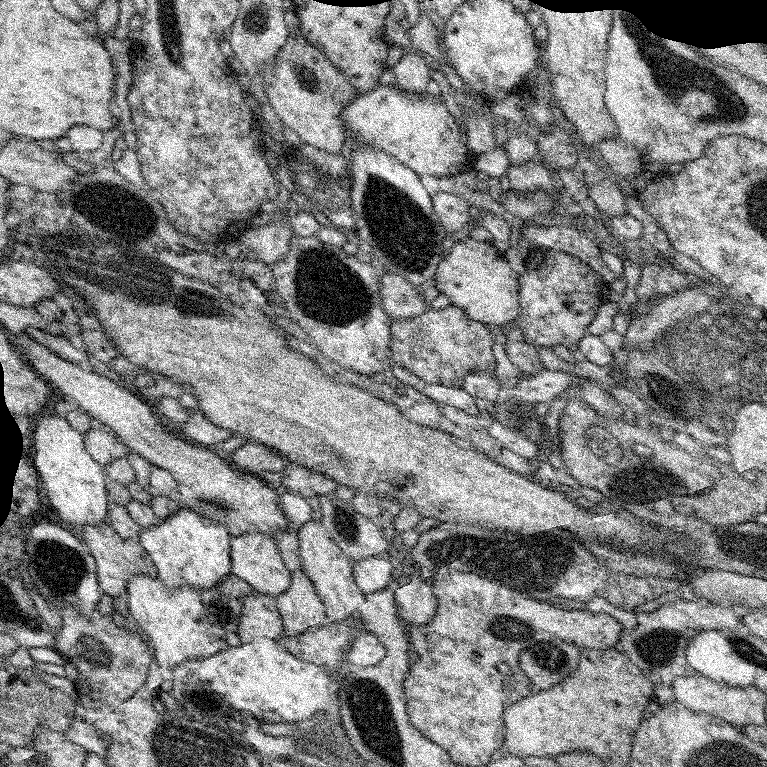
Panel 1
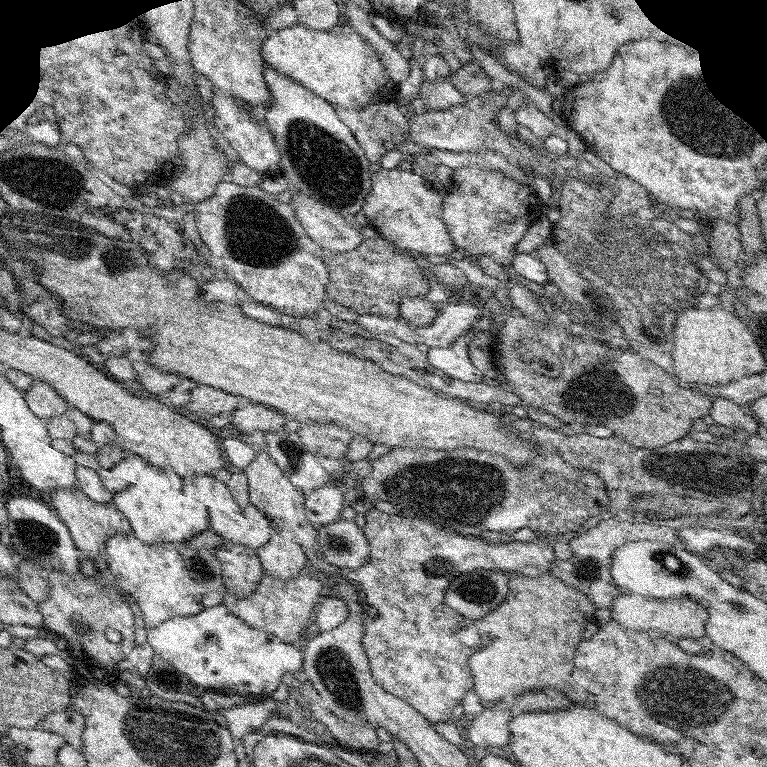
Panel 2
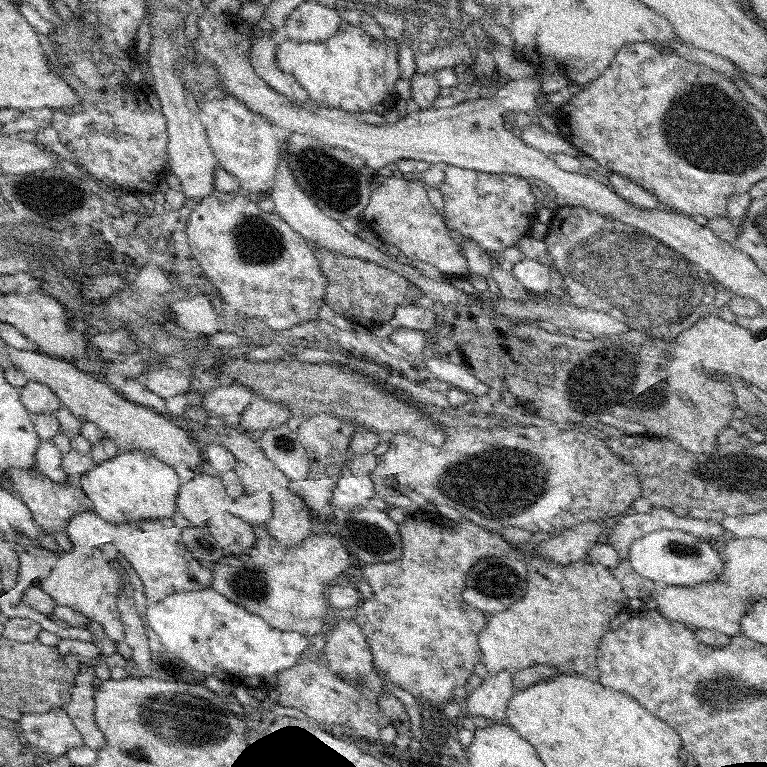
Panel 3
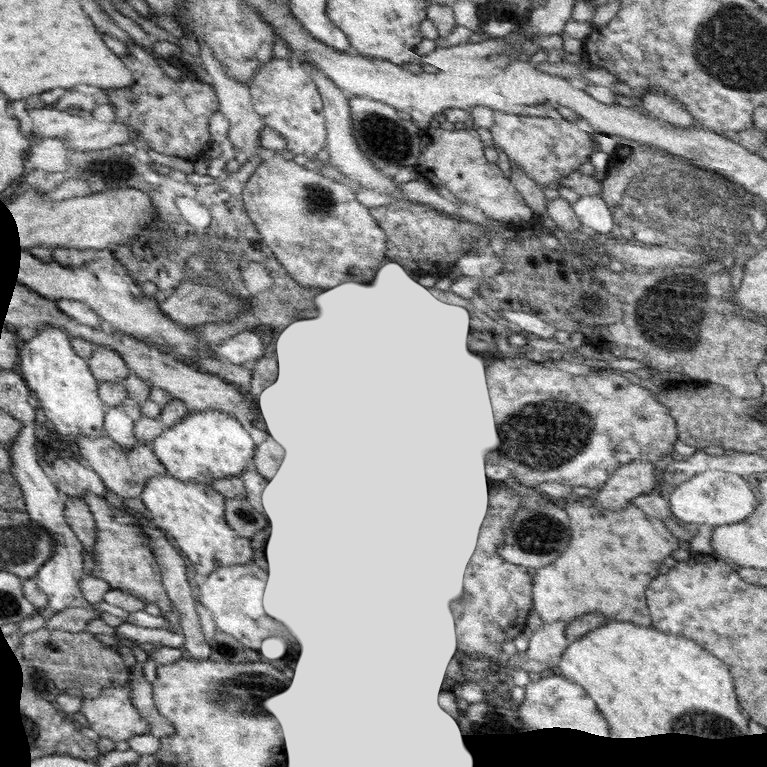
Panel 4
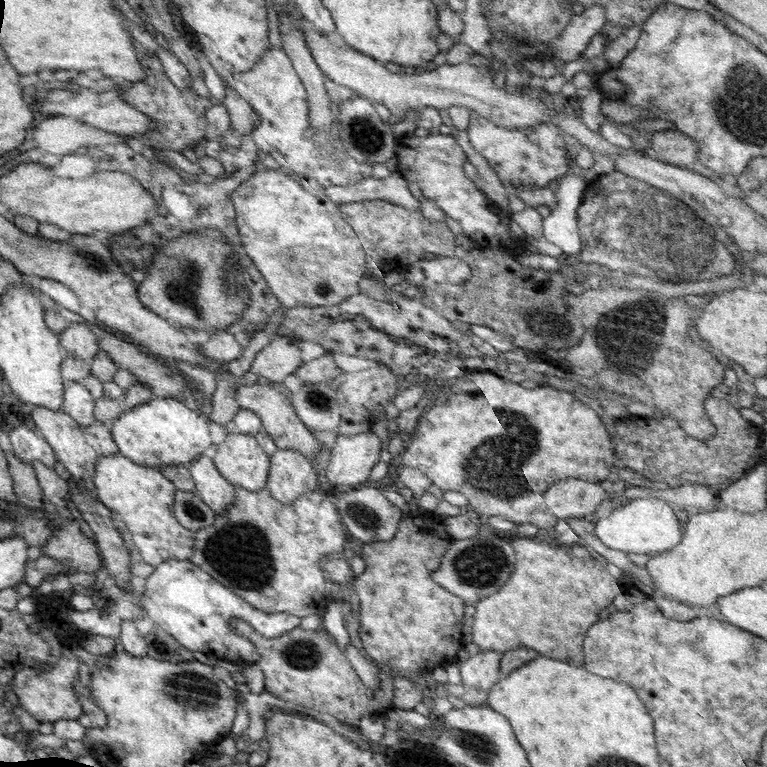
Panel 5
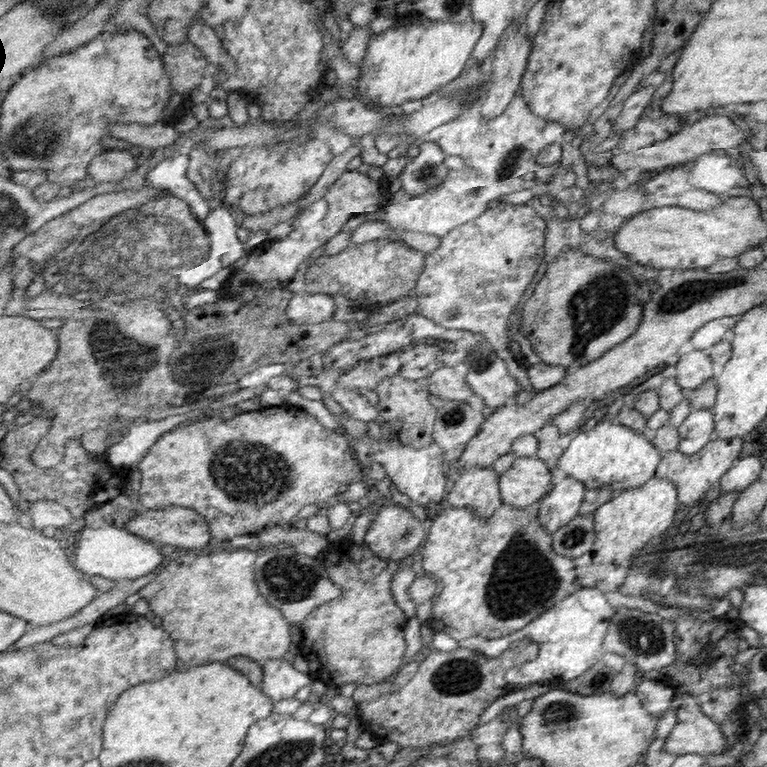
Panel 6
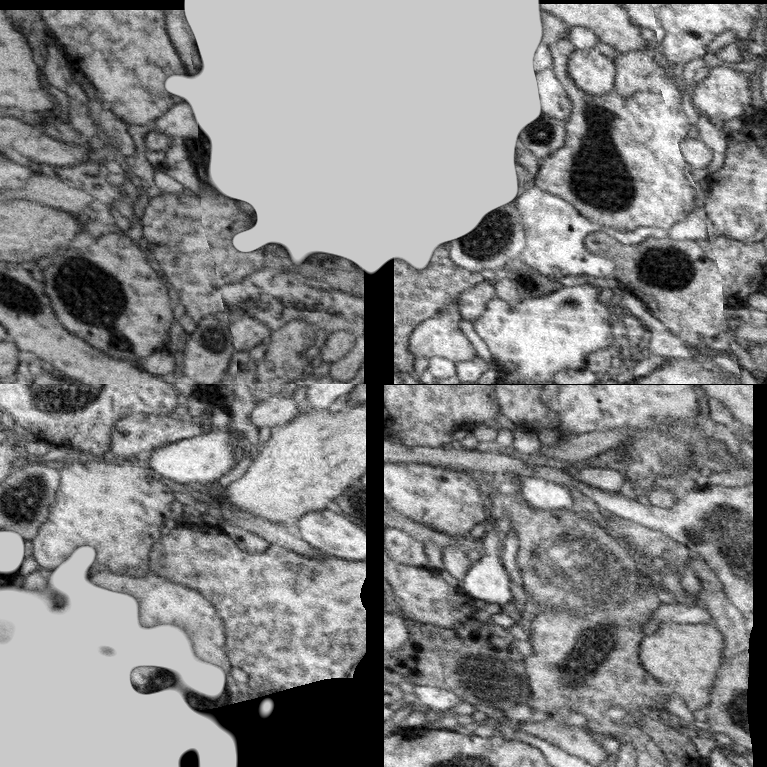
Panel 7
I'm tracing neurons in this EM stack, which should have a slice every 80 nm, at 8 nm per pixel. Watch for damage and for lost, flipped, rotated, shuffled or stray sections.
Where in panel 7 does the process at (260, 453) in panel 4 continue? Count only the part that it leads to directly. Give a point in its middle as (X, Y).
(594, 73)

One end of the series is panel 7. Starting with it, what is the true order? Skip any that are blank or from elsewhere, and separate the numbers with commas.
7, 6, 5, 4, 3, 2, 1

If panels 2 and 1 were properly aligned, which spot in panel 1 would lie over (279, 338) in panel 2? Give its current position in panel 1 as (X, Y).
(342, 396)

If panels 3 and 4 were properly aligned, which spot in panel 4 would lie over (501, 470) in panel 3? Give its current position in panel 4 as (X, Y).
(541, 428)

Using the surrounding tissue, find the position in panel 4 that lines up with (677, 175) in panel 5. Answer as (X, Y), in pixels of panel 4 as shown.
(679, 130)

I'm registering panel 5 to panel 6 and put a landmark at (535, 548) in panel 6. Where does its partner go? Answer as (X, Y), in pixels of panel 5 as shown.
(230, 520)

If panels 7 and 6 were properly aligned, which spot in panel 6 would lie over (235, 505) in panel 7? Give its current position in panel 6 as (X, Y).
(84, 598)

